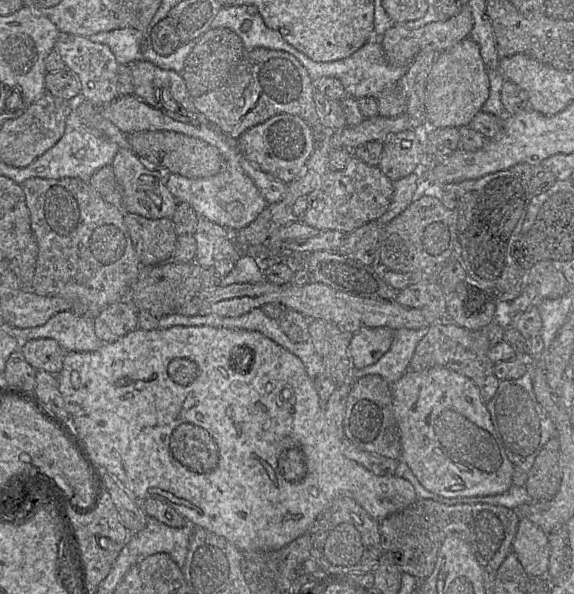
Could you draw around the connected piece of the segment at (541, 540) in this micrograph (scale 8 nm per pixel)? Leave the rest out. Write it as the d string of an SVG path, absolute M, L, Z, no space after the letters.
M527 518L519 520L511 551L530 578L547 575L550 558L547 535Z

